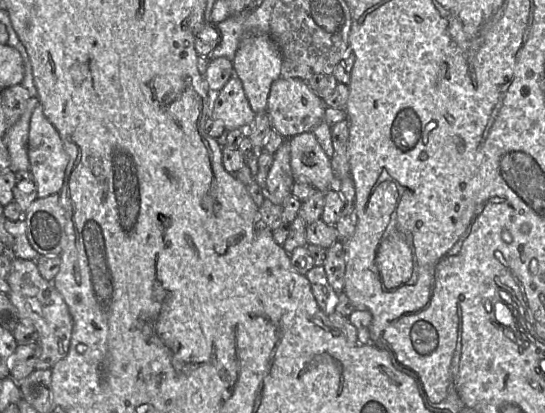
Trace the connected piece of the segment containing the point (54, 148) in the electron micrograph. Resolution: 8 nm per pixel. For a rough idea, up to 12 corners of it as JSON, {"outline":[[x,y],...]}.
{"outline":[[40,103],[28,158],[37,197],[59,194],[69,157]]}

